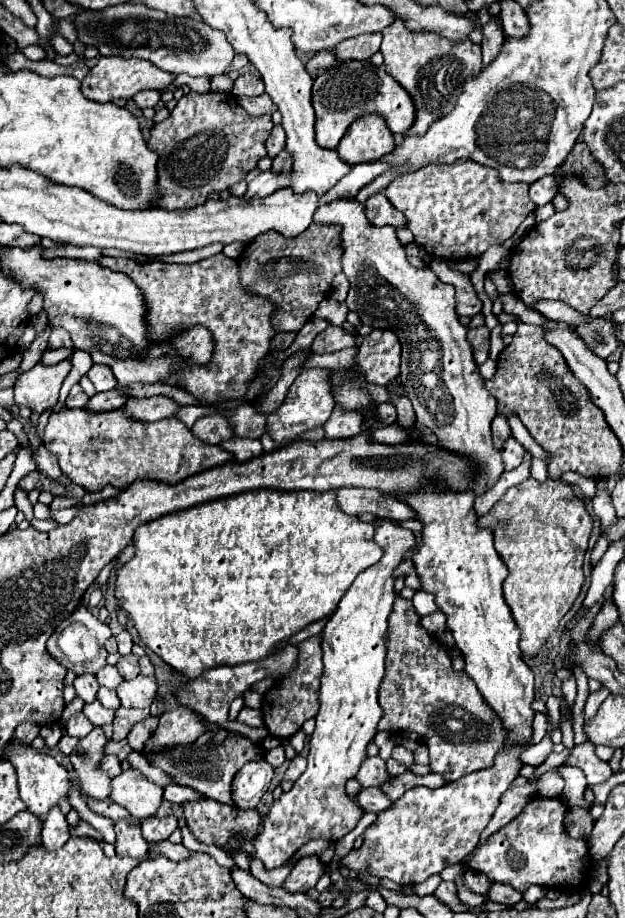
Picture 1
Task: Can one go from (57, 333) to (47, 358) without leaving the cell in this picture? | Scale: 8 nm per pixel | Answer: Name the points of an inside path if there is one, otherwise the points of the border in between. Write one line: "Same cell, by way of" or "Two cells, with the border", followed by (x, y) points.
Two cells, with the border (48, 349), (55, 350), (60, 348), (73, 348)

